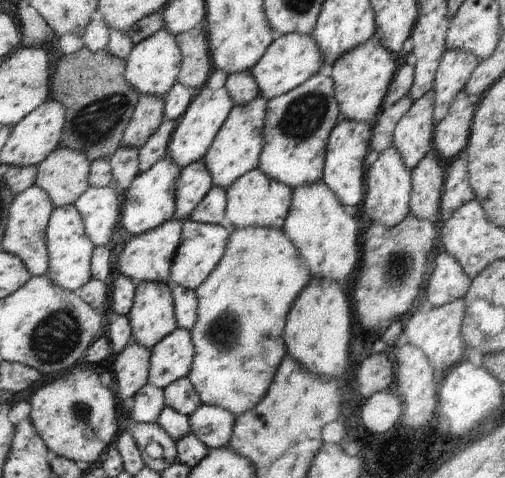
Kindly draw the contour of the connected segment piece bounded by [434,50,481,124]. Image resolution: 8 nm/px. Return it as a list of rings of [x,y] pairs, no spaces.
[[[447,50],[439,65],[434,84],[436,124],[450,115],[451,105],[457,95],[464,90],[480,62],[481,59],[473,53]]]

